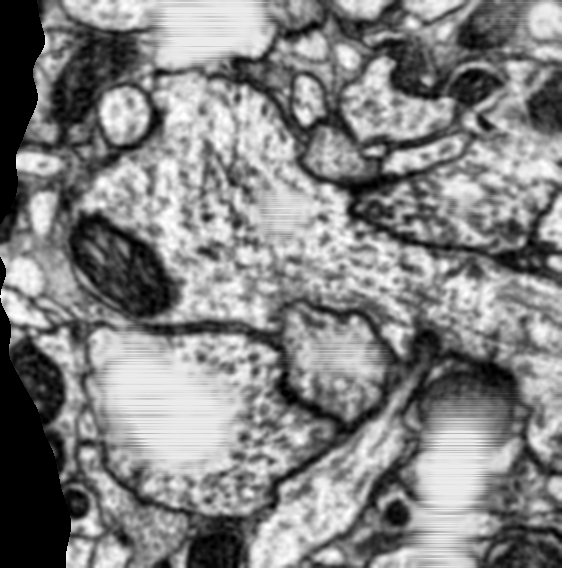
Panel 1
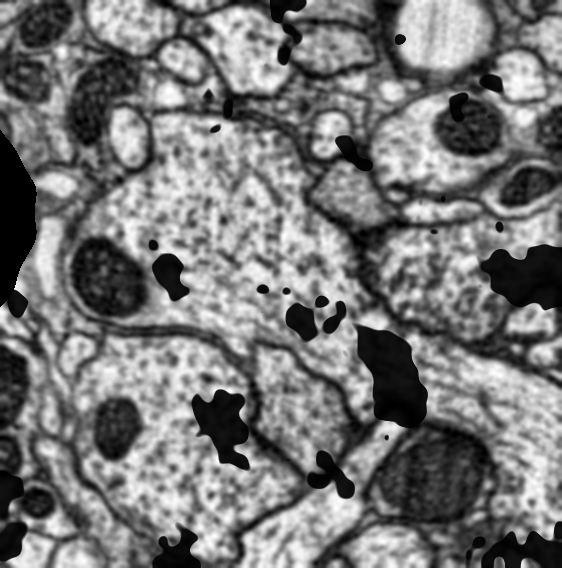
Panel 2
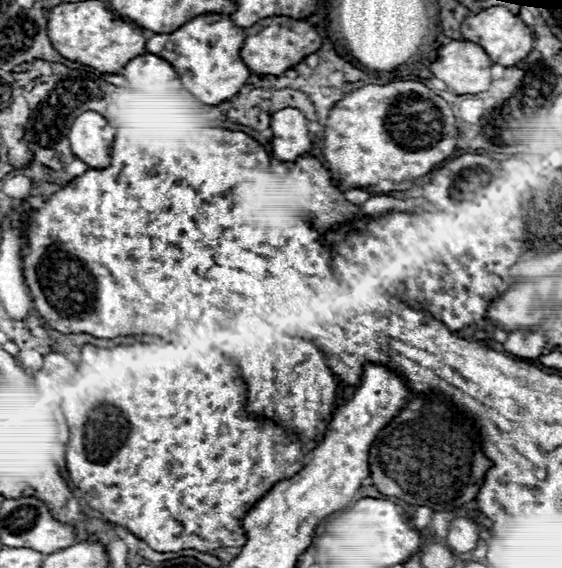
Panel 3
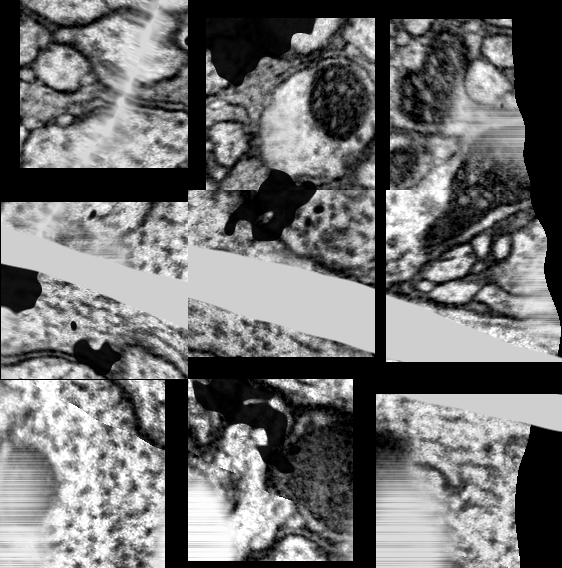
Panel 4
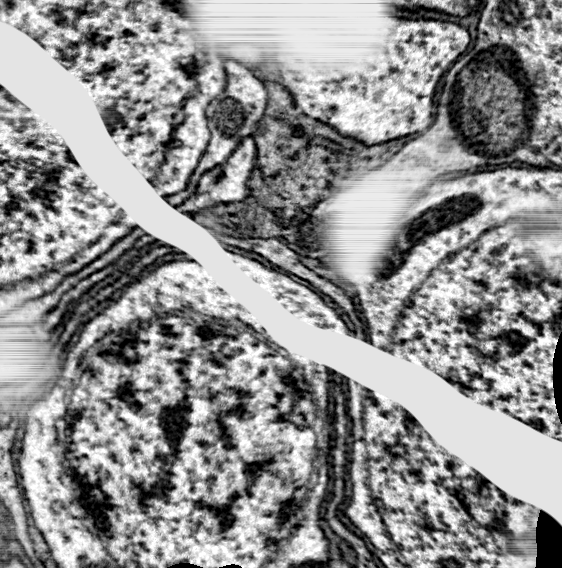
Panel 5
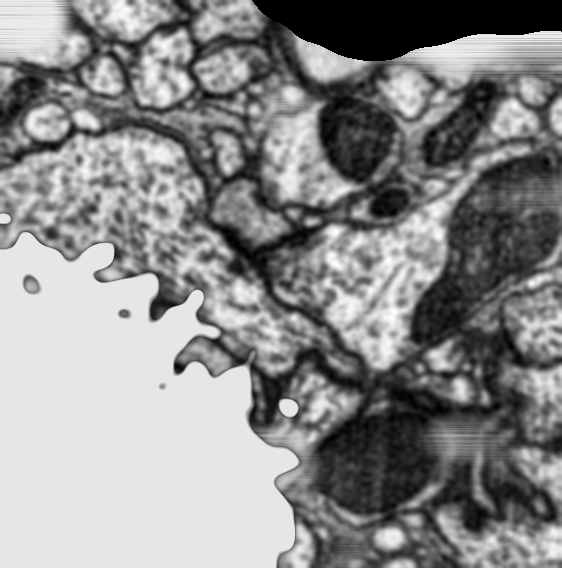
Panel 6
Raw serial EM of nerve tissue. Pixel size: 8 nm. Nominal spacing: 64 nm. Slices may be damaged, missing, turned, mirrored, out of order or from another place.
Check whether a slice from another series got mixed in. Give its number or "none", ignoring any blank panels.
5

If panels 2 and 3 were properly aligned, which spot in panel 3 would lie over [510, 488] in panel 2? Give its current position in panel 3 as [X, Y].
[494, 483]

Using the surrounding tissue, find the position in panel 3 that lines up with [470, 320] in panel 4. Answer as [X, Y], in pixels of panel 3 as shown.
[543, 383]

